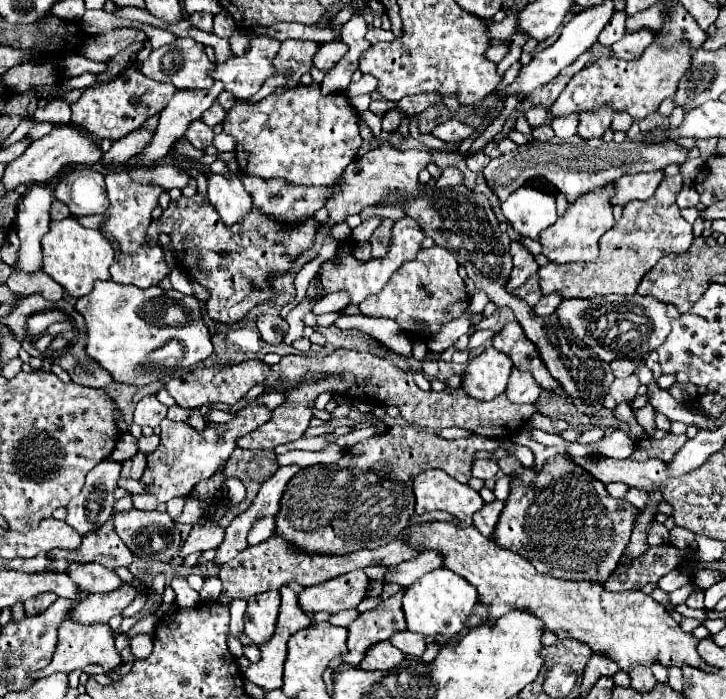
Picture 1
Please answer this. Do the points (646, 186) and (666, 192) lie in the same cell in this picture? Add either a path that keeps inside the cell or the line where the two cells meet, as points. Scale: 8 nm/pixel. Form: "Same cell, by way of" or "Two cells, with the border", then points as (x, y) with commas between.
Two cells, with the border (624, 207), (632, 200), (648, 200), (648, 198), (651, 198), (665, 177)

